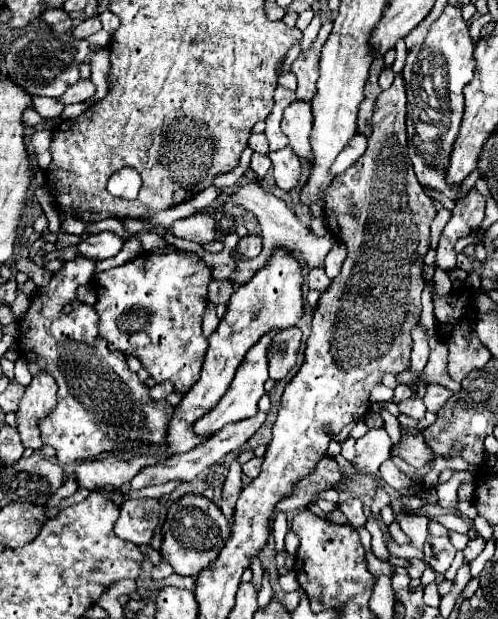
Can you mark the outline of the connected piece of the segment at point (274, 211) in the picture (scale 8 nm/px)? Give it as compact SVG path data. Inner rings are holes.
M249 181L249 183L241 185L241 187L231 195L231 199L233 199L235 205L243 207L245 211L251 211L251 213L257 217L257 221L261 223L261 229L263 229L263 233L261 233L261 237L263 237L263 251L261 251L261 255L255 257L255 259L249 259L249 261L239 263L239 265L235 267L235 271L233 271L233 275L231 275L231 279L237 281L237 285L247 283L247 281L255 275L255 271L263 269L263 267L269 263L269 259L273 257L275 249L283 249L283 251L287 251L287 253L297 253L297 255L301 257L301 261L303 261L309 269L321 267L321 265L325 263L326 255L331 250L333 244L332 235L330 236L330 234L328 234L324 237L317 237L307 225L303 225L303 223L297 219L297 215L285 205L283 199L279 199L279 197L275 197L273 193L265 191L259 181Z

